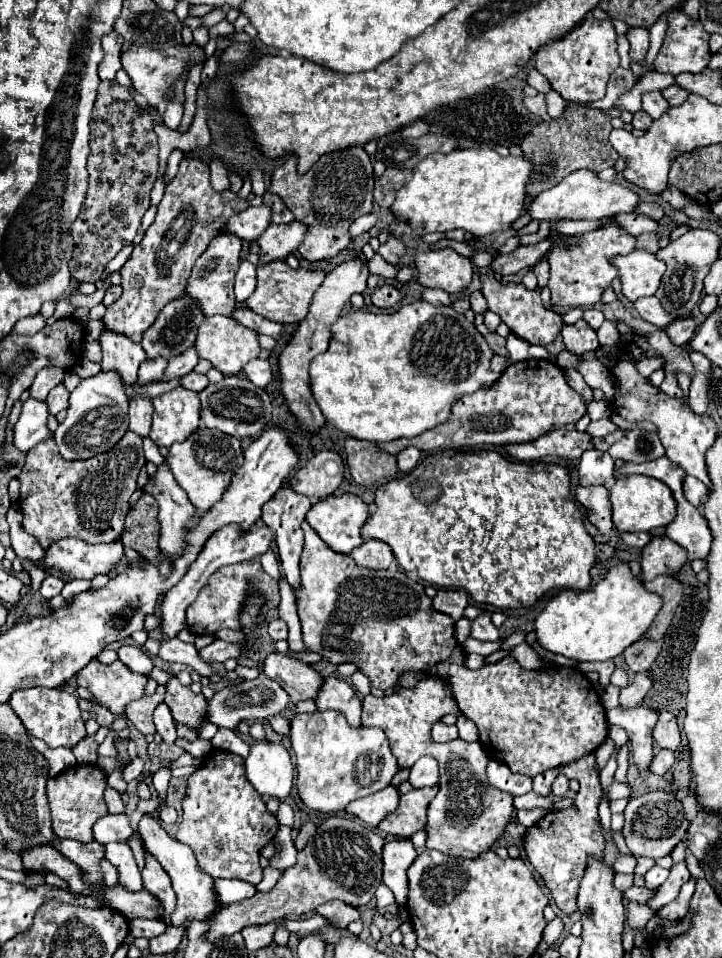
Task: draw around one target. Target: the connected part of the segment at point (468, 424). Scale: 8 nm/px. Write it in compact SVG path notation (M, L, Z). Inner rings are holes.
M527 359L509 365L503 375L487 389L479 389L479 393L471 393L467 397L461 397L453 409L451 417L443 423L437 425L435 429L427 429L427 433L421 433L419 437L411 439L399 439L399 441L389 441L389 443L379 443L379 449L397 455L405 447L417 447L421 451L437 451L437 449L461 449L461 447L475 447L475 445L507 445L507 443L527 443L535 441L537 437L545 435L547 431L563 425L573 425L577 423L583 415L587 413L587 407L577 391L573 391L567 381L563 371L553 365L551 361L537 361L537 359Z

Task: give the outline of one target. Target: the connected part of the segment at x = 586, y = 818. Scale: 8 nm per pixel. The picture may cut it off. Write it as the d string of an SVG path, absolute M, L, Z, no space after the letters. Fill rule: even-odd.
M589 753L587 757L581 757L579 761L567 763L559 767L559 771L565 777L575 777L579 781L579 791L573 797L573 807L561 809L561 811L549 811L543 819L539 819L533 827L527 827L525 831L525 855L529 863L539 871L543 877L547 889L551 891L555 905L565 913L571 915L577 911L577 891L579 881L585 875L589 857L603 859L605 849L605 837L599 823L597 807L601 803L601 787L599 787L599 769L595 763L595 753Z

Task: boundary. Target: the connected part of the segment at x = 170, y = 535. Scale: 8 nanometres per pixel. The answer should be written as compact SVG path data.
M167 463L157 467L157 473L149 477L147 485L143 487L143 493L149 493L159 503L159 549L167 555L179 553L185 545L183 539L193 521L195 507L171 477L171 469L167 469Z

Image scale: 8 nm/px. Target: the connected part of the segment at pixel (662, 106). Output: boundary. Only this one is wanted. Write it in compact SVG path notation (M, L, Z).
M649 91L649 93L643 93L643 111L649 113L653 119L661 117L667 109L669 109L669 105L667 105L667 101L663 99L661 91Z

